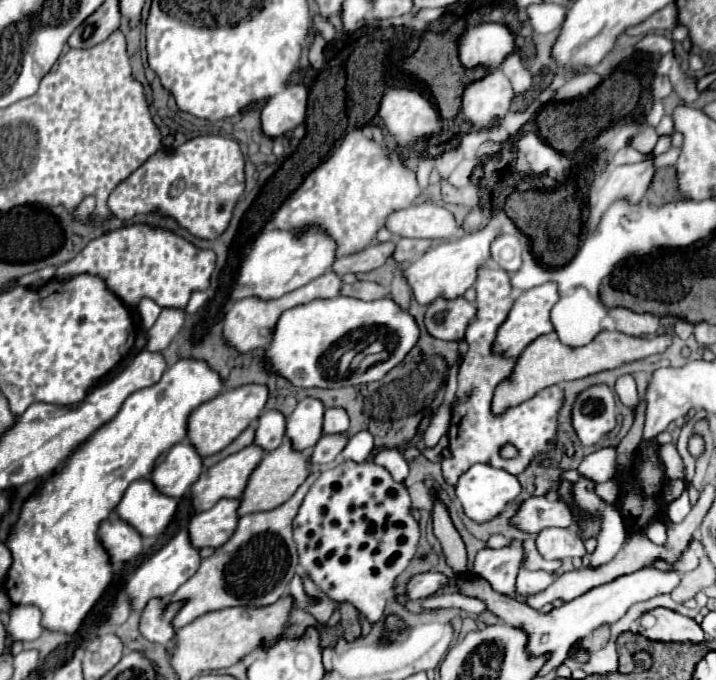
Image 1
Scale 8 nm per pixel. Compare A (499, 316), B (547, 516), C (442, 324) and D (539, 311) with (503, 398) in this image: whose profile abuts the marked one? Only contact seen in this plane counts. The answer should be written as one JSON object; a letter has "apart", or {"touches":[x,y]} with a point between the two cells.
{"A":{"touches":[517,404]},"B":"apart","C":"apart","D":{"touches":[533,340]}}

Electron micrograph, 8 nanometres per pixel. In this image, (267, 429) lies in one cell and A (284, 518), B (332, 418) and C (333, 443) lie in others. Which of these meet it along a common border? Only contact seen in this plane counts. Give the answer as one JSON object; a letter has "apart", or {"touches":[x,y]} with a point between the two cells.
{"A":"apart","B":"apart","C":"apart"}

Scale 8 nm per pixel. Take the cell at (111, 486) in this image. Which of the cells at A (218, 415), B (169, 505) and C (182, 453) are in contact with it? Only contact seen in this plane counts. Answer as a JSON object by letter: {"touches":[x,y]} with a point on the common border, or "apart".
{"A":{"touches":[195,408]},"B":{"touches":[126,489]},"C":{"touches":[175,444]}}

